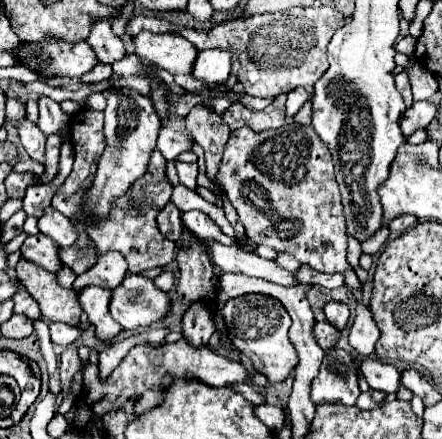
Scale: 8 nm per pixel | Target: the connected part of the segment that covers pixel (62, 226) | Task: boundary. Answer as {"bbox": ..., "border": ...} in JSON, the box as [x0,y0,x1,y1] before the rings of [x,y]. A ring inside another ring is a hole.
{"bbox":[39,206,77,248],"border":[[[49,206],[45,214],[39,218],[39,232],[51,236],[61,248],[69,248],[77,240],[77,232],[59,210]]]}

